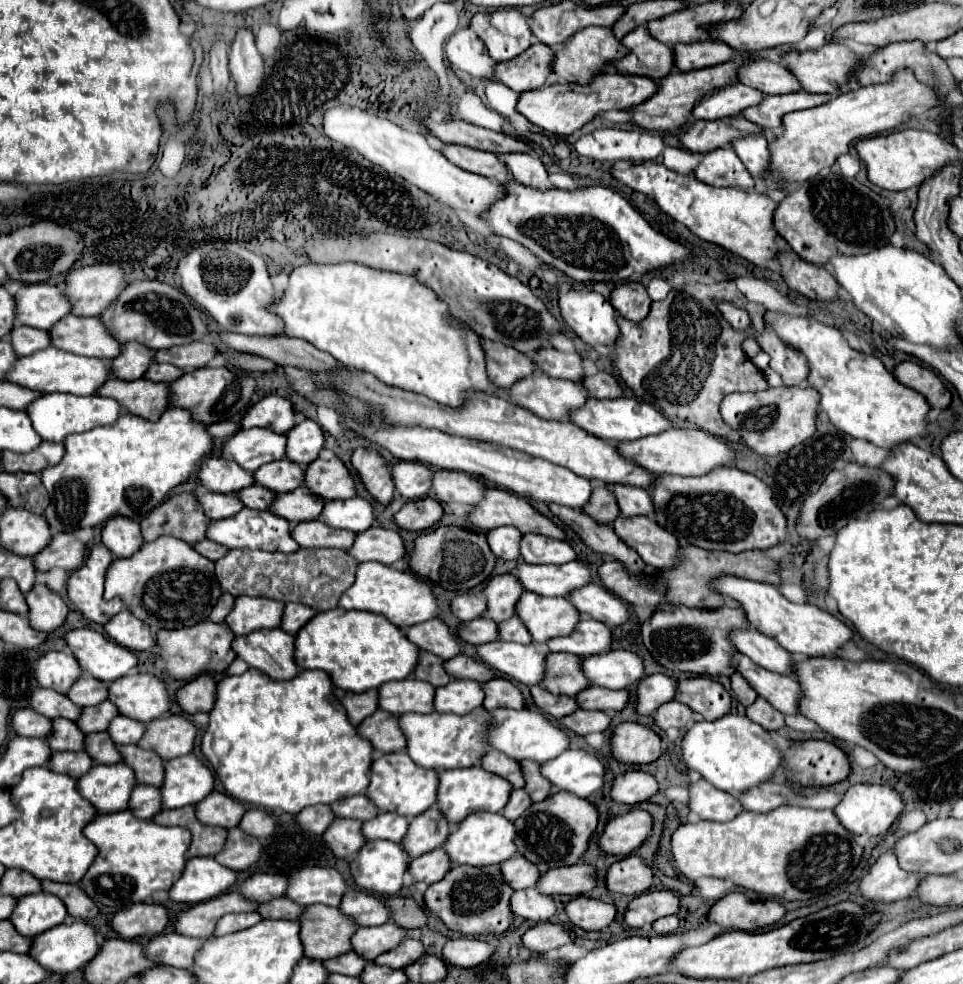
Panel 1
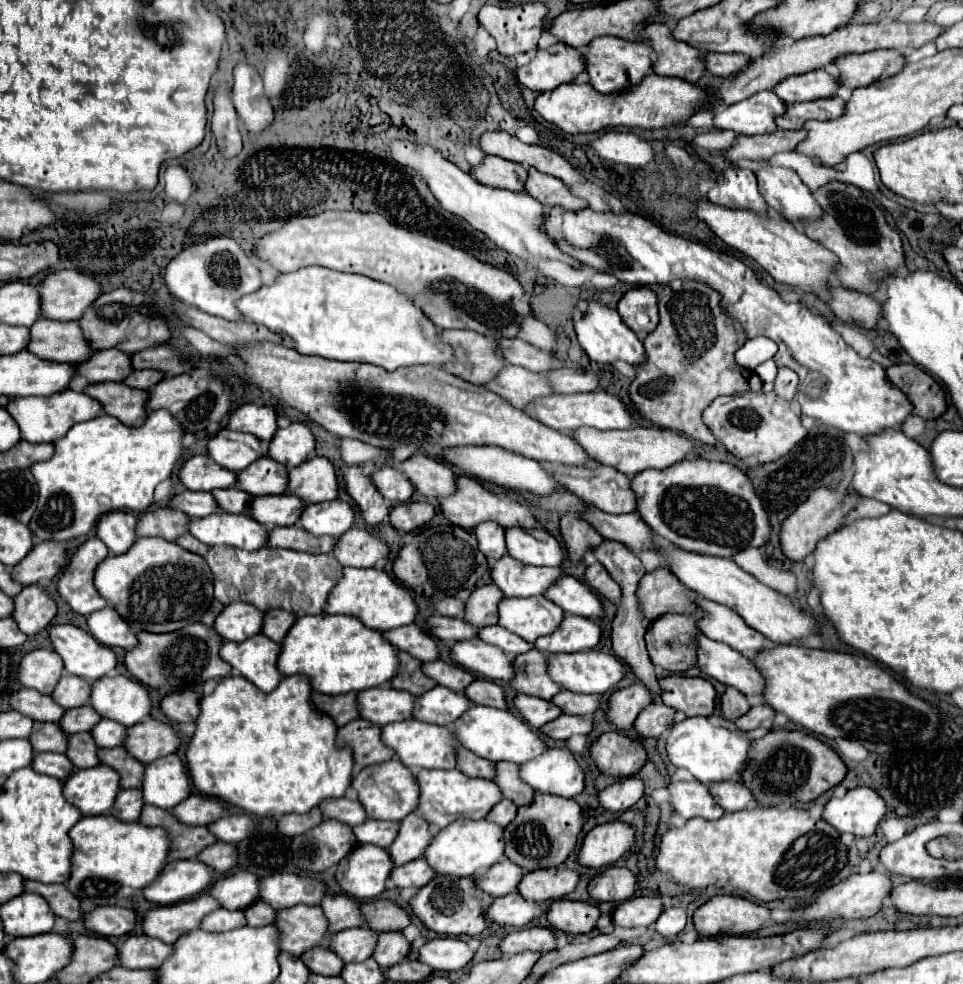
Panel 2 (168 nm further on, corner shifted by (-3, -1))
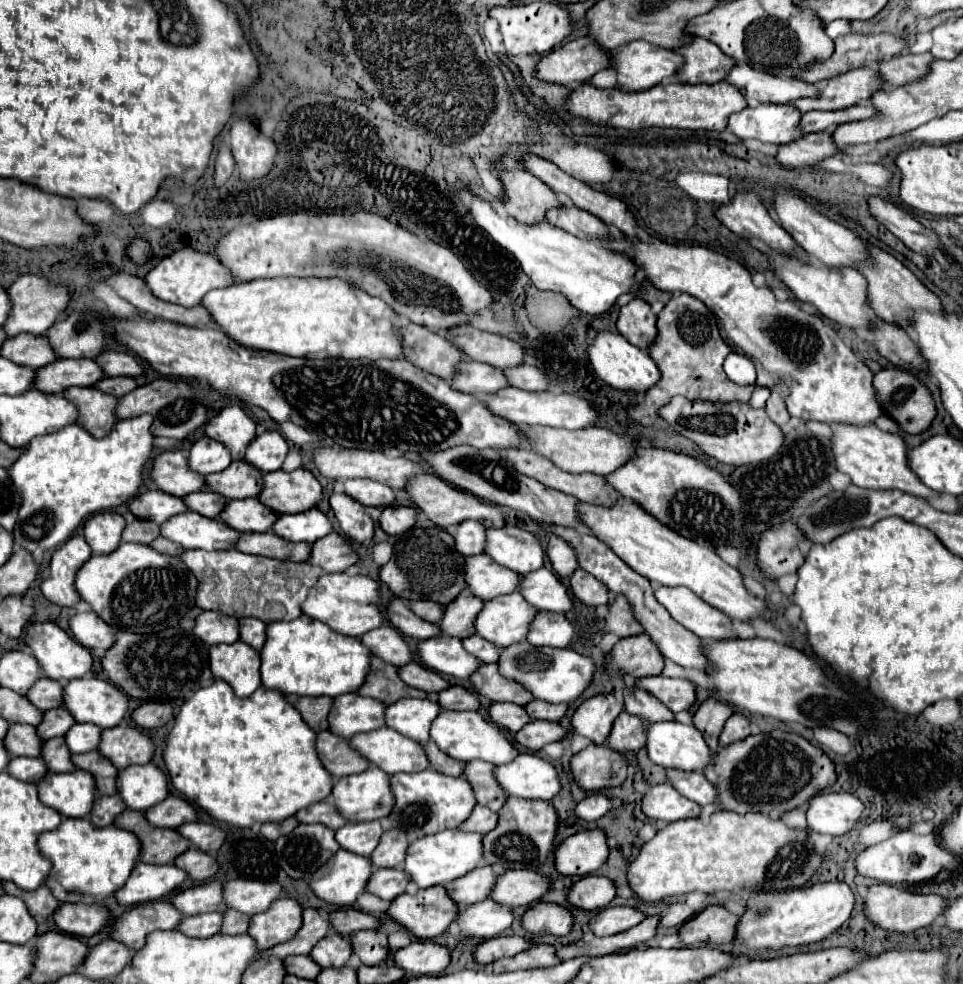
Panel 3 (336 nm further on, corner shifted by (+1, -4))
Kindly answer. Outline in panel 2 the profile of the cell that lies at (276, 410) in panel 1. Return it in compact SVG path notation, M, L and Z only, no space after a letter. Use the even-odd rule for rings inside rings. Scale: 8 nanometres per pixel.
M246 403L240 405L228 419L226 429L232 431L242 431L242 433L250 433L254 437L258 437L260 441L270 441L276 427L276 411L268 405L254 405L254 403Z

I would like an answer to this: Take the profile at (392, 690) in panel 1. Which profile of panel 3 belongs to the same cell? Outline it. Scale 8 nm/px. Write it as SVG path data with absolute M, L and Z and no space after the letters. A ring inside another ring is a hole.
M342 694L334 698L334 712L330 714L330 732L350 738L360 732L370 732L386 726L386 704L360 694Z

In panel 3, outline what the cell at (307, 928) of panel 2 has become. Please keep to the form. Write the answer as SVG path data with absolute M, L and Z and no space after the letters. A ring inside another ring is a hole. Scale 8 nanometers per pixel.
M282 898L270 910L252 916L248 934L254 936L260 950L270 950L292 940L298 928L302 928L302 906L292 898Z

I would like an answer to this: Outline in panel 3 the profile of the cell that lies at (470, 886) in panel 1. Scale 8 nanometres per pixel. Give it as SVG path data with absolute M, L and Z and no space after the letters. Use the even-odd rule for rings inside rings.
M434 886L416 894L400 894L390 904L388 914L416 938L430 940L444 934L458 918L458 904L448 896L444 886Z

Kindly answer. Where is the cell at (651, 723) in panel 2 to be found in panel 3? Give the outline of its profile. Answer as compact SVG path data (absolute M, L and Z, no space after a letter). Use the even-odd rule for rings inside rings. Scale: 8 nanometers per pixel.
M622 712L610 732L610 748L618 752L638 752L646 746L648 722L640 716Z

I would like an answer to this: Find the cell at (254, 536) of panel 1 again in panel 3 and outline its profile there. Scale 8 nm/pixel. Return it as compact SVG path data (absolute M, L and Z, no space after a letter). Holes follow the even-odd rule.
M184 512L172 516L160 528L162 528L162 536L182 544L184 548L228 550L234 548L240 538L240 532L232 530L222 520L206 518L198 512Z

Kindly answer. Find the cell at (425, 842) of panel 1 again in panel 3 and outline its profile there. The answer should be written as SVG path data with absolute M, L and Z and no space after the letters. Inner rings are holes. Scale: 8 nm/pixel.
M394 828L382 834L382 840L374 856L370 856L370 860L376 868L398 868L406 858L406 850L408 850L406 832L402 832L400 828Z

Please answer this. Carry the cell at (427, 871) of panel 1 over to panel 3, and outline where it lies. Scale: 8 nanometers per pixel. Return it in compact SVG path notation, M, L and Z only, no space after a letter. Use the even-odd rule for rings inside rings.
M382 868L382 870L374 870L374 876L370 876L368 892L380 896L382 900L394 900L396 896L406 892L408 882L410 876L404 870Z

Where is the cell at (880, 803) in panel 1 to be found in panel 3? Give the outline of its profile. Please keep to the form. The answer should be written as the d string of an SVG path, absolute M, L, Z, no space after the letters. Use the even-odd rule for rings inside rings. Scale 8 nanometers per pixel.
M850 792L818 794L810 800L806 812L808 828L820 834L842 836L858 824L864 808L864 802Z

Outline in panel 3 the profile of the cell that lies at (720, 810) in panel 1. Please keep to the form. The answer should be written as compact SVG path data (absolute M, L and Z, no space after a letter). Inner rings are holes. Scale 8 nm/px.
M656 784L650 794L642 800L642 810L648 818L676 822L684 818L698 818L700 806L692 800L684 798L674 786L670 784Z

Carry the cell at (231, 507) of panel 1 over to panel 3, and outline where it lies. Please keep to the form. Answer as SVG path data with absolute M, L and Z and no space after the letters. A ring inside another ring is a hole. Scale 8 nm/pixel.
M150 490L150 492L144 492L144 494L136 496L130 502L128 508L130 508L130 512L136 518L154 520L158 524L166 522L168 518L172 518L176 514L188 512L188 506L184 504L182 498L172 496L172 494L166 494L162 490Z

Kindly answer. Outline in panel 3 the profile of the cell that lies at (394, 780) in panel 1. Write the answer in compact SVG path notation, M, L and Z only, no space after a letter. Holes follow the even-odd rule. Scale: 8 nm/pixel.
M378 766L366 772L340 778L332 788L334 804L348 822L366 822L386 818L394 808L390 776Z

